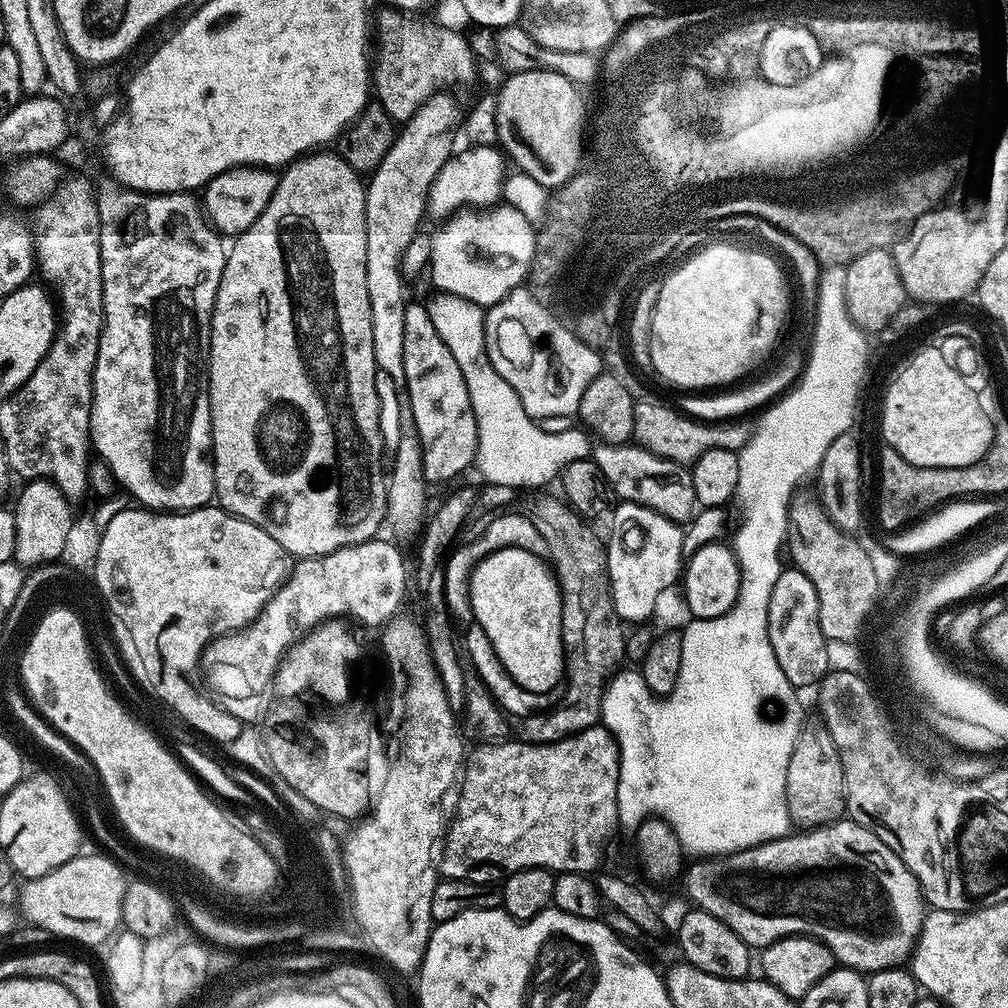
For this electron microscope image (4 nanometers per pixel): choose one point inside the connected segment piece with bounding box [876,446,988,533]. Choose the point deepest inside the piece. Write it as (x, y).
(908, 493)

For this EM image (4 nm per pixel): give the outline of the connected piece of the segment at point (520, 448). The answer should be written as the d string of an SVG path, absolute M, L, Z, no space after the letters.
M472 364L472 368L464 368L463 372L468 372L466 386L478 426L475 467L480 468L490 483L515 490L548 486L552 479L553 483L558 474L563 473L566 464L589 455L587 431L577 427L547 432L543 423L526 414L518 394L514 394L514 386L510 386L492 364L489 368L476 368L476 364Z

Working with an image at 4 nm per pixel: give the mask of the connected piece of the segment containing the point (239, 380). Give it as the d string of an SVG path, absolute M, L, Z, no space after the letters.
M316 150L311 154L301 157L299 160L293 160L291 164L283 169L282 175L277 179L276 189L262 214L245 232L240 233L231 241L224 257L224 269L222 278L218 286L218 294L214 302L212 311L212 325L210 326L210 350L208 351L208 397L210 398L210 414L212 415L212 465L214 466L214 478L216 479L215 499L219 507L225 508L232 515L242 518L246 522L254 522L278 546L282 546L293 558L307 558L310 556L325 556L334 550L342 550L348 546L361 544L367 540L373 539L380 528L380 523L385 523L388 515L388 481L386 479L386 456L384 460L384 432L380 429L380 392L376 389L376 380L378 381L378 369L376 359L374 358L374 330L370 322L370 294L366 290L366 191L365 181L361 173L356 172L339 154L332 150Z

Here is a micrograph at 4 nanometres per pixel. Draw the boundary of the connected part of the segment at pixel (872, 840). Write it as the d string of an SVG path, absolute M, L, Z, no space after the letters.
M839 818L831 823L809 827L807 830L809 832L800 832L797 836L789 834L780 840L771 840L741 852L727 852L724 856L705 856L693 859L693 864L691 861L682 872L684 892L689 897L684 896L706 914L714 914L714 918L726 922L726 926L730 926L730 930L734 930L734 934L738 934L738 938L742 938L756 950L763 950L765 946L781 940L784 936L813 936L814 939L821 940L836 955L837 961L843 967L853 968L858 973L871 974L878 970L901 967L911 957L926 915L924 894L920 891L920 883L914 878L912 871L906 867L898 854L894 854L894 850L890 850L890 846L886 846L886 842L882 842L882 838L878 838L873 832L866 830L866 826L855 824L850 818Z

